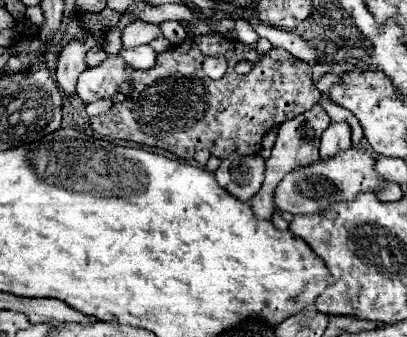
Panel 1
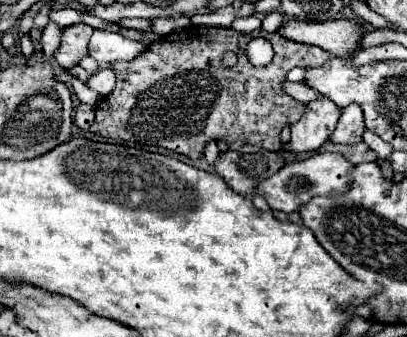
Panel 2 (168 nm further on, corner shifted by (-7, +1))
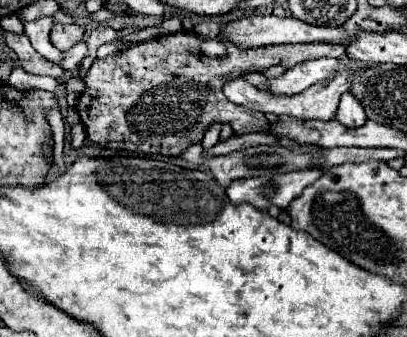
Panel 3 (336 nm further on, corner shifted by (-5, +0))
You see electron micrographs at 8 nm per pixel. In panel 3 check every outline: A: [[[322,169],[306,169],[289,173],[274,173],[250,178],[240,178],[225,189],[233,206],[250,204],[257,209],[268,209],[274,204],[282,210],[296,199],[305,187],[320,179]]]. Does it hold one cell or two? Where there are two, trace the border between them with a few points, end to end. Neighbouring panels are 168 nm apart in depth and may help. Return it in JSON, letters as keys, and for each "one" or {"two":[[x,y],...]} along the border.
{"A":"one"}

